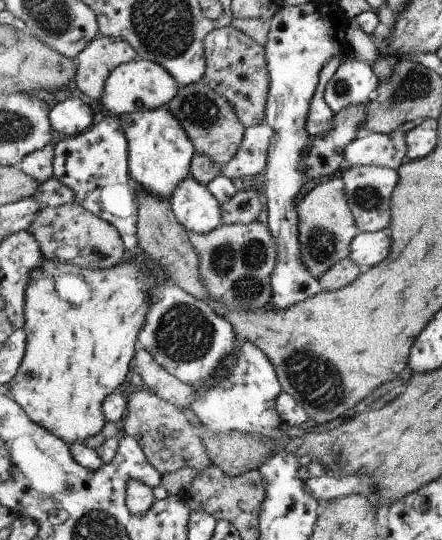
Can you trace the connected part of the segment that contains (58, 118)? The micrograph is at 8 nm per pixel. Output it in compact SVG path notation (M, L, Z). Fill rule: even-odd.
M69 98L54 102L50 118L54 130L72 137L87 132L95 124L95 110L81 98Z

